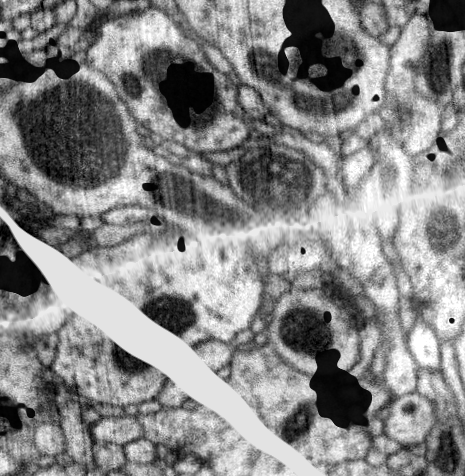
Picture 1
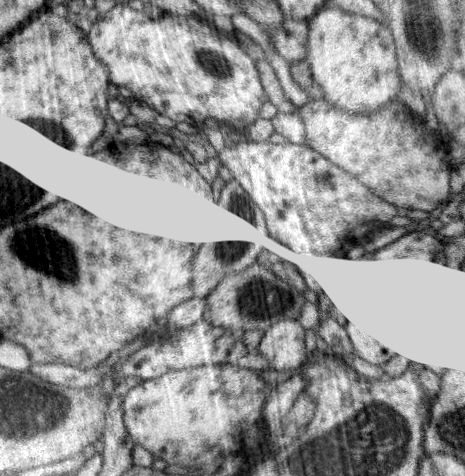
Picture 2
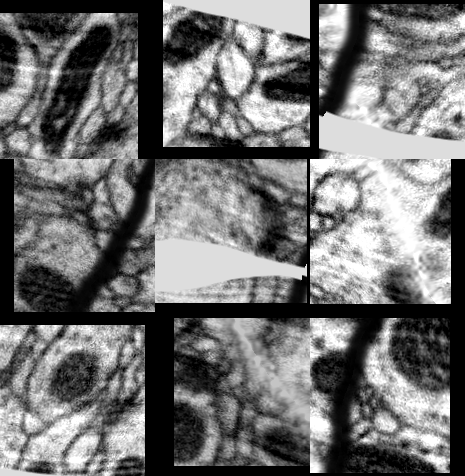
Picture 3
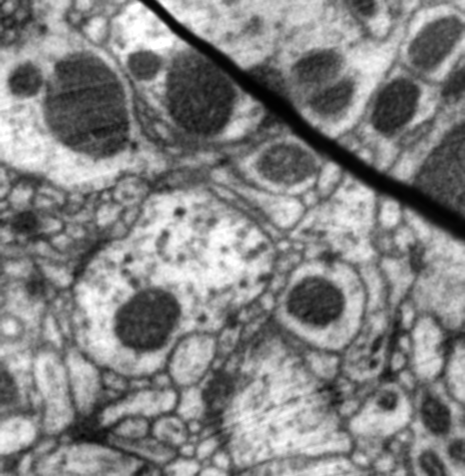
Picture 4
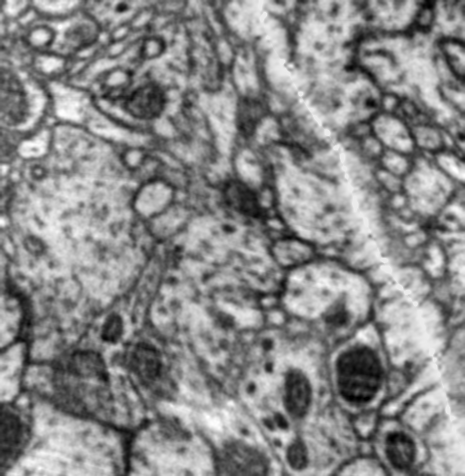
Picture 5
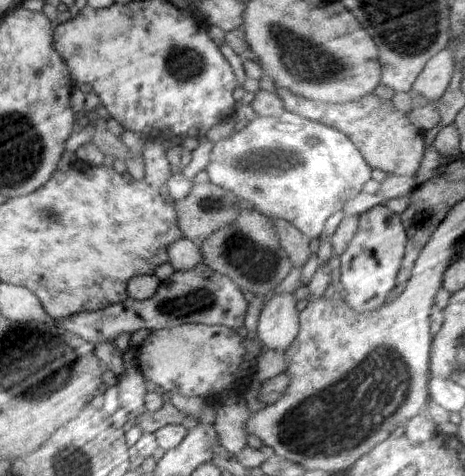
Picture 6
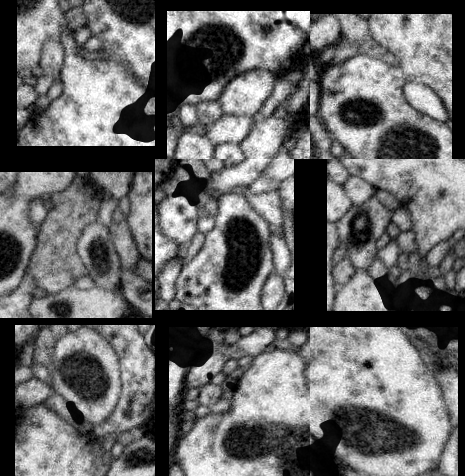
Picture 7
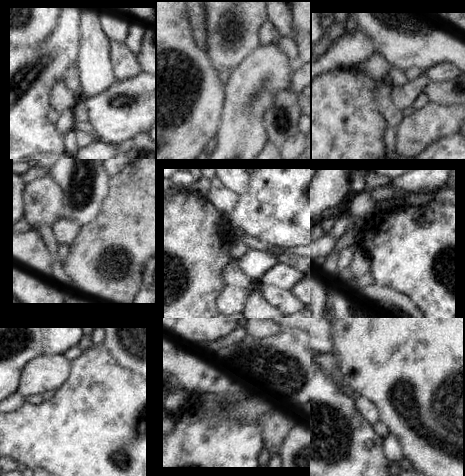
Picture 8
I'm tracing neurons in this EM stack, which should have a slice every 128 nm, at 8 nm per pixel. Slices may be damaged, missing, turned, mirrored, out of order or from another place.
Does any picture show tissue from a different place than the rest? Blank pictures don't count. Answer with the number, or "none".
5

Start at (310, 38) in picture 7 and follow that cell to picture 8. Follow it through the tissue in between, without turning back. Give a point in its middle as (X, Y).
(432, 175)

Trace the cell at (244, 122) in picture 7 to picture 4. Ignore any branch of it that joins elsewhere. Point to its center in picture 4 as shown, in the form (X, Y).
(149, 405)

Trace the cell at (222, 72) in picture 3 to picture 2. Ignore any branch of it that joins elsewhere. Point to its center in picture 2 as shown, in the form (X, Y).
(453, 474)

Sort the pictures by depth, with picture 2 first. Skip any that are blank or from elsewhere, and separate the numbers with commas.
2, 6, 3, 8, 1, 4, 7

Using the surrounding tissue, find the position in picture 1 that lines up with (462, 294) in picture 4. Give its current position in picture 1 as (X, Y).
(460, 332)

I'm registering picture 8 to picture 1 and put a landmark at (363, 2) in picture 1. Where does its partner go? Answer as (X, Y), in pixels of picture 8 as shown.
(205, 25)

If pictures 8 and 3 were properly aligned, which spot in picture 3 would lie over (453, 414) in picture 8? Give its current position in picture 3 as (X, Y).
(427, 347)

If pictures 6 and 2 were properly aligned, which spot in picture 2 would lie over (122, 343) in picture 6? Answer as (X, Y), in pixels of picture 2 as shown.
(110, 394)

